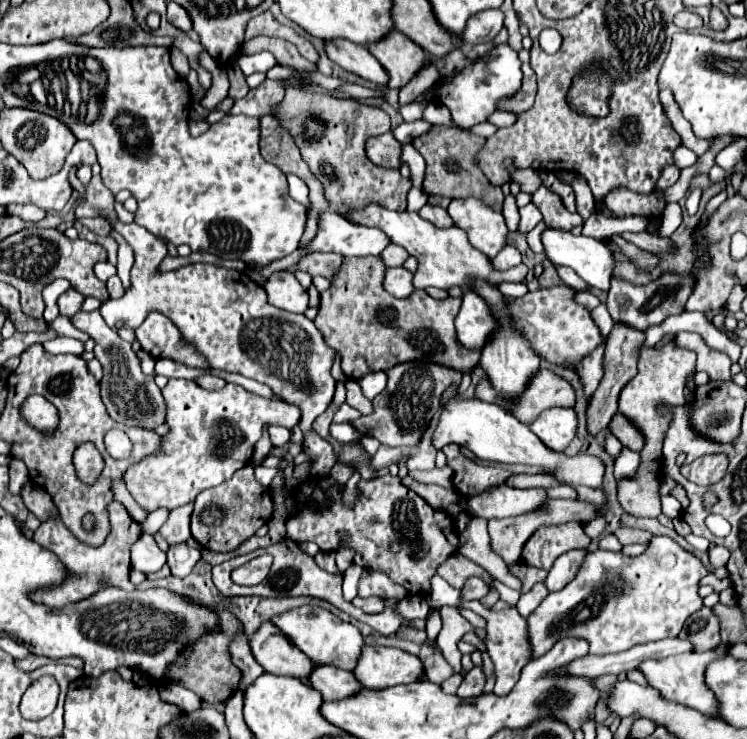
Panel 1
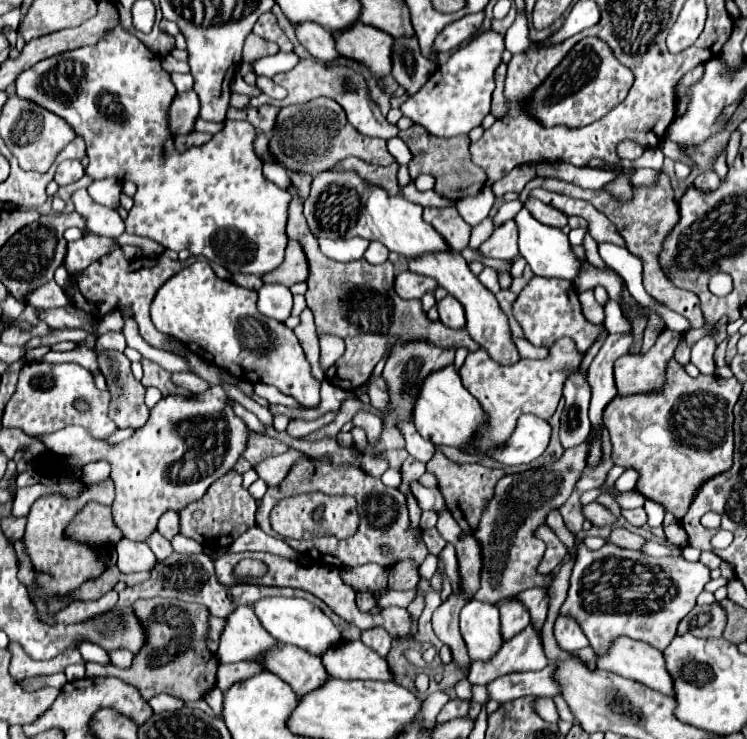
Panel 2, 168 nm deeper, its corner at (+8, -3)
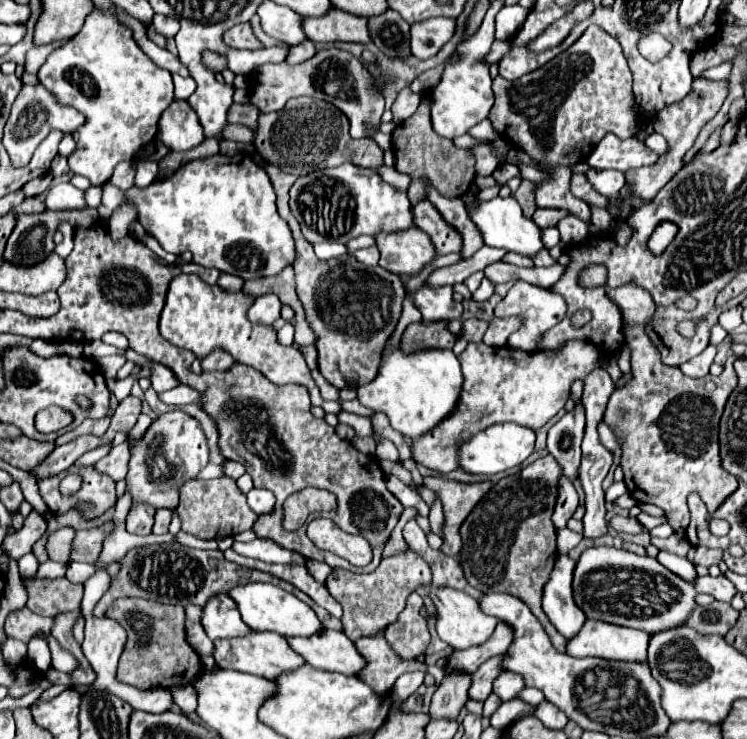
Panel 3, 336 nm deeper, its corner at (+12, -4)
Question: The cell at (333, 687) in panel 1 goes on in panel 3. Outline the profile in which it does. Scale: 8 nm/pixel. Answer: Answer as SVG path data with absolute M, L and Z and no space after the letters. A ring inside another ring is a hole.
M250 630L246 636L240 638L224 638L214 642L214 660L218 668L232 668L238 672L248 672L262 676L266 680L274 680L276 674L282 674L284 670L296 670L296 666L302 666L304 660L288 646L286 638L272 632L256 632Z

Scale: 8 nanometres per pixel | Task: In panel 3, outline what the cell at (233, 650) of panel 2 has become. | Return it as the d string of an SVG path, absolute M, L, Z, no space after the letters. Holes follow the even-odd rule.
M228 594L212 596L202 606L200 622L210 640L234 638L234 636L248 632L248 626L244 626L240 612L236 610L236 604L228 598Z

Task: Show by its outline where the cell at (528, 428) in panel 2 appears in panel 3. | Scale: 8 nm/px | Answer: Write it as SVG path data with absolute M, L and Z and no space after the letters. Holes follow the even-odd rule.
M514 422L488 426L486 430L472 434L470 438L466 438L460 444L460 448L458 448L460 468L468 474L498 474L498 472L504 472L508 468L522 464L534 452L534 440L536 440L534 430L528 430L528 428L518 426Z

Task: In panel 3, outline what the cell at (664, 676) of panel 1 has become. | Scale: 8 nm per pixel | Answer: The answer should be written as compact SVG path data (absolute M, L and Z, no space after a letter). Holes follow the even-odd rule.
M586 620L582 630L566 642L566 652L578 658L598 656L606 660L646 660L650 636L642 630L632 630L600 620Z

